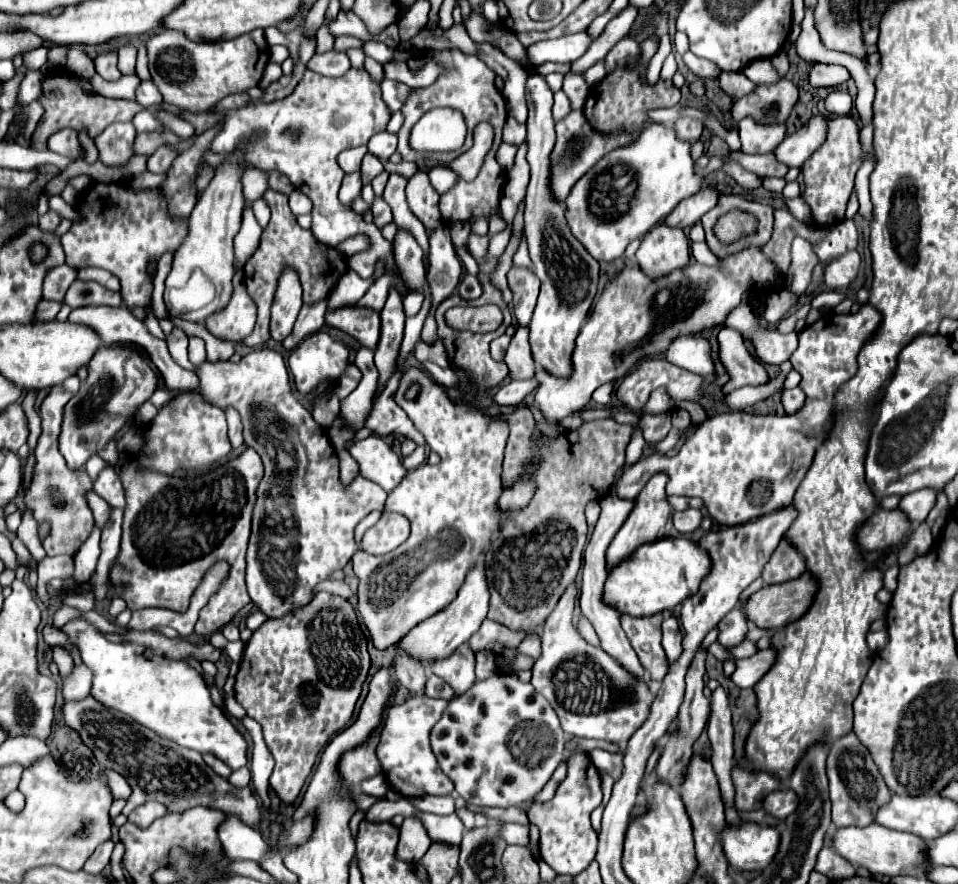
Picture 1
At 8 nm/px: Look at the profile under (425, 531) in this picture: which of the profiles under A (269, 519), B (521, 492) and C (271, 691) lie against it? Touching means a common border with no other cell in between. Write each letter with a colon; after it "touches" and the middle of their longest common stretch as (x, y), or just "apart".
A: touches (385, 500)
B: touches (498, 504)
C: touches (357, 616)

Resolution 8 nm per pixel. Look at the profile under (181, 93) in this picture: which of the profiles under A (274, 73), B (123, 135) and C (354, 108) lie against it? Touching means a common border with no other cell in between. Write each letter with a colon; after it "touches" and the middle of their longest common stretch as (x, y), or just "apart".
A: touches (263, 73)
B: apart
C: touches (185, 109)

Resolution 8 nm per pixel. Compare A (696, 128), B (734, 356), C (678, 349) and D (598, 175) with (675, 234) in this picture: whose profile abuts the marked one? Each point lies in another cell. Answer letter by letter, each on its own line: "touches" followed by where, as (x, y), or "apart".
A: apart
B: apart
C: apart
D: touches (651, 228)

